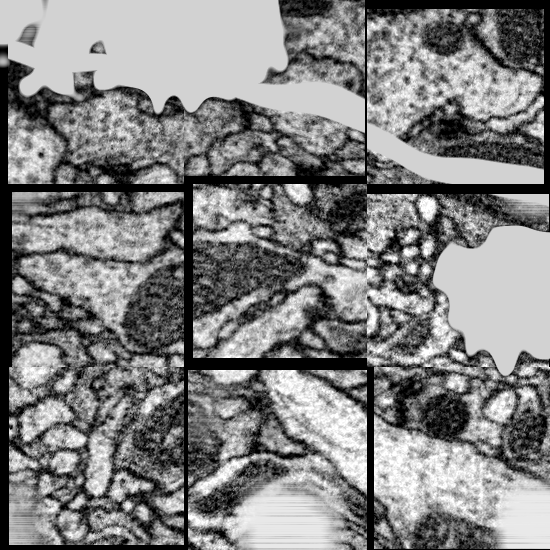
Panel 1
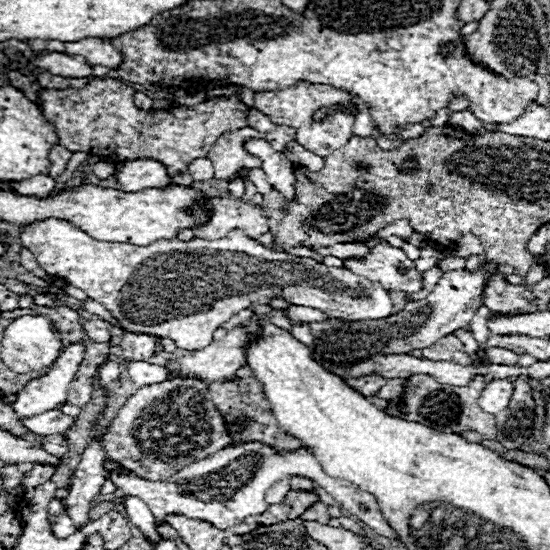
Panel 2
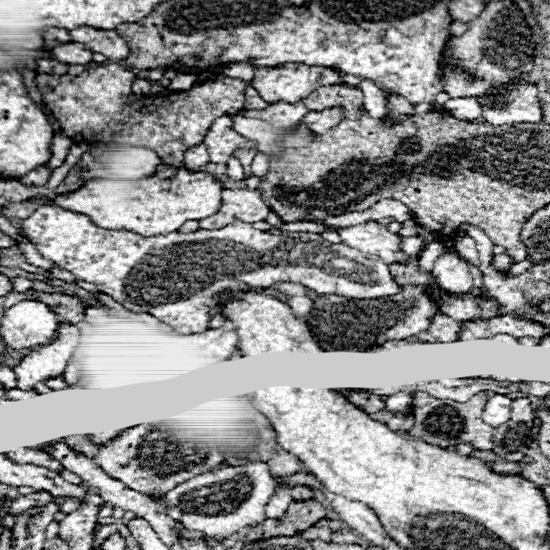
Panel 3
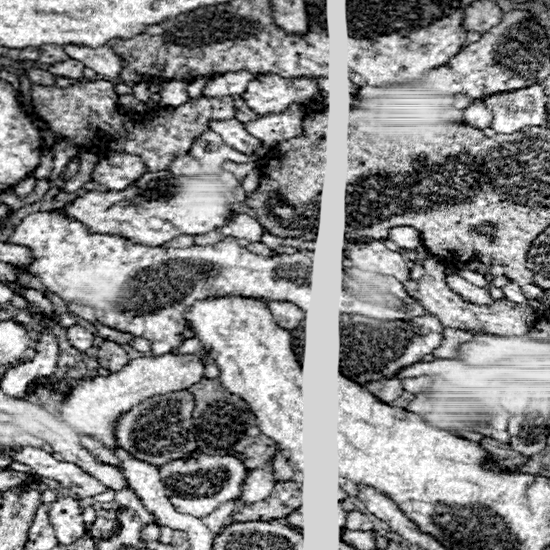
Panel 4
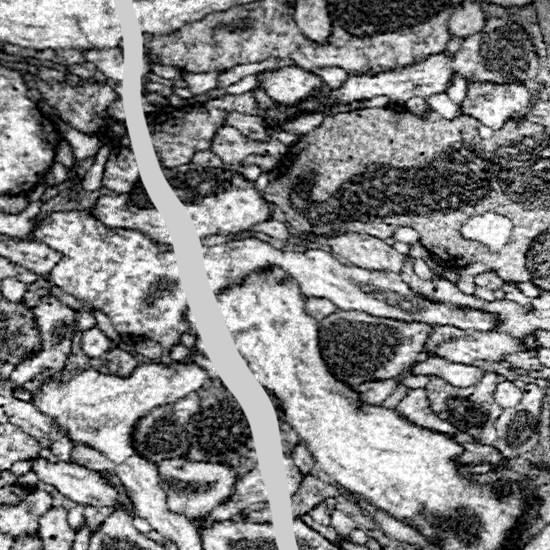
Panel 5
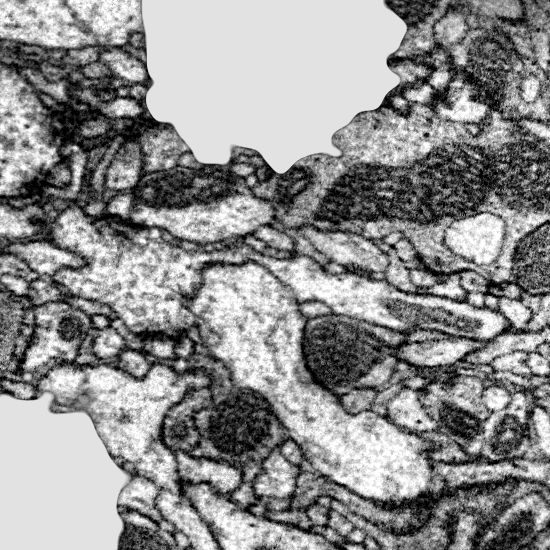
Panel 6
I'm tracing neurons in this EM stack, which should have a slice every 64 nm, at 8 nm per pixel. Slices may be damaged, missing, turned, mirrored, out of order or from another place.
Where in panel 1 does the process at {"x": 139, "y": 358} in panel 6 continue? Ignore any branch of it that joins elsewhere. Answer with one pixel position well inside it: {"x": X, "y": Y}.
{"x": 144, "y": 366}

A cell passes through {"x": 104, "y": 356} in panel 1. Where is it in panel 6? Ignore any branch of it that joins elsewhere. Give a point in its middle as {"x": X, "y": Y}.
{"x": 109, "y": 344}

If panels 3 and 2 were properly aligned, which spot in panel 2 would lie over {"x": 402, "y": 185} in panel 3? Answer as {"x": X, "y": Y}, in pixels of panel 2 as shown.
{"x": 404, "y": 208}

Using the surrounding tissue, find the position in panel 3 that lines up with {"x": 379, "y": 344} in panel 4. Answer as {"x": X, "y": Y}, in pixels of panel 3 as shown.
{"x": 362, "y": 326}

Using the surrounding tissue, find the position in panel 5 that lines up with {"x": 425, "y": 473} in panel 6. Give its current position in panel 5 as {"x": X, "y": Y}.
{"x": 432, "y": 471}

